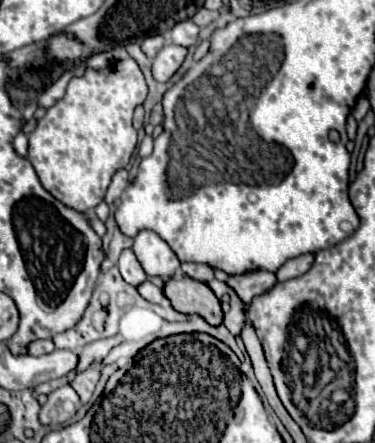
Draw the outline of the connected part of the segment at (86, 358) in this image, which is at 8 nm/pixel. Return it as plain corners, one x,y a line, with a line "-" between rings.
120,335
102,339
83,347
76,368
70,371
65,377
59,379
59,387
70,384
76,374
86,370
94,362
102,362
110,350
121,343

